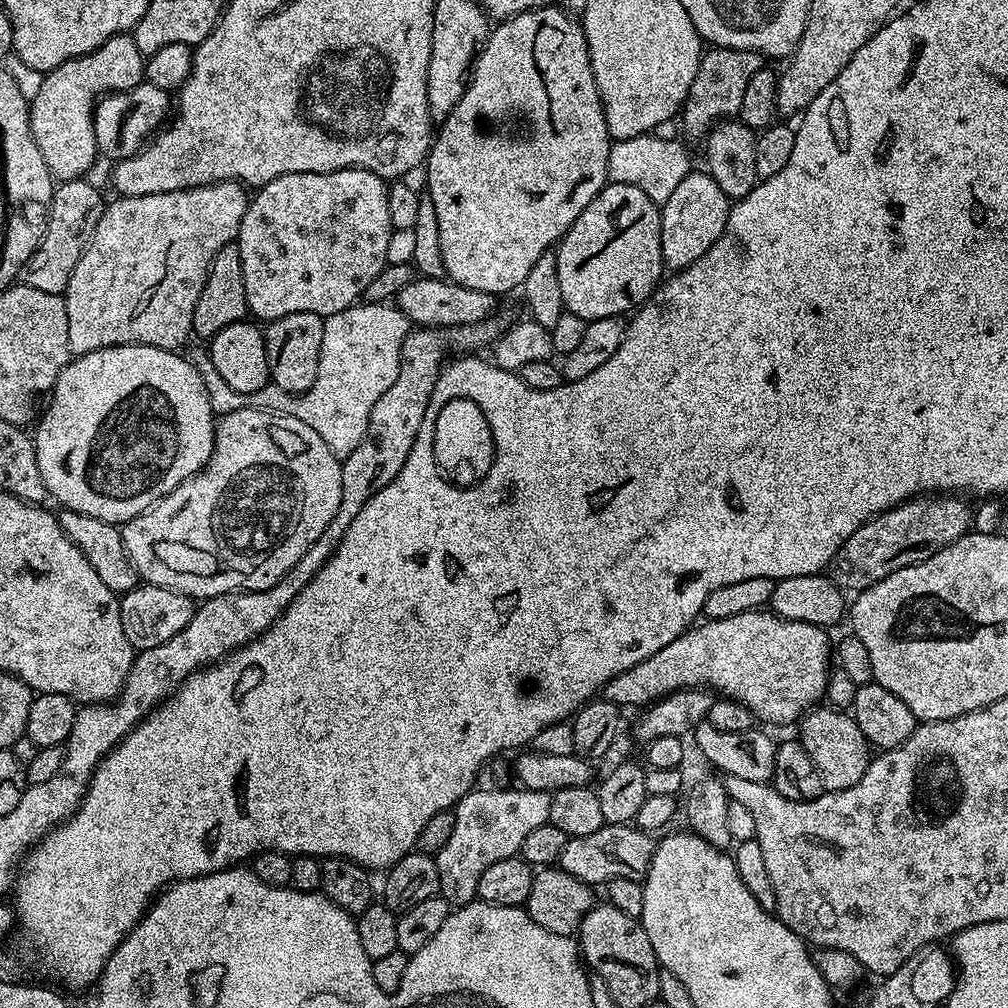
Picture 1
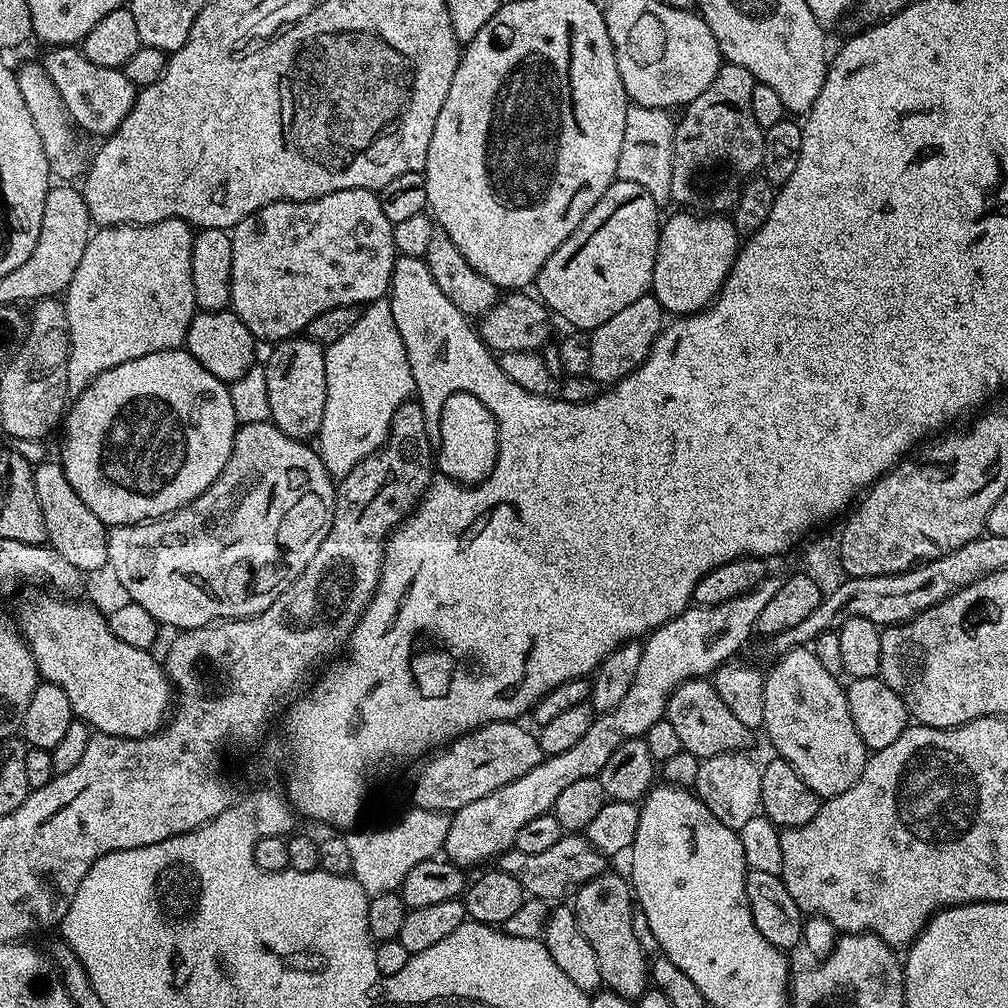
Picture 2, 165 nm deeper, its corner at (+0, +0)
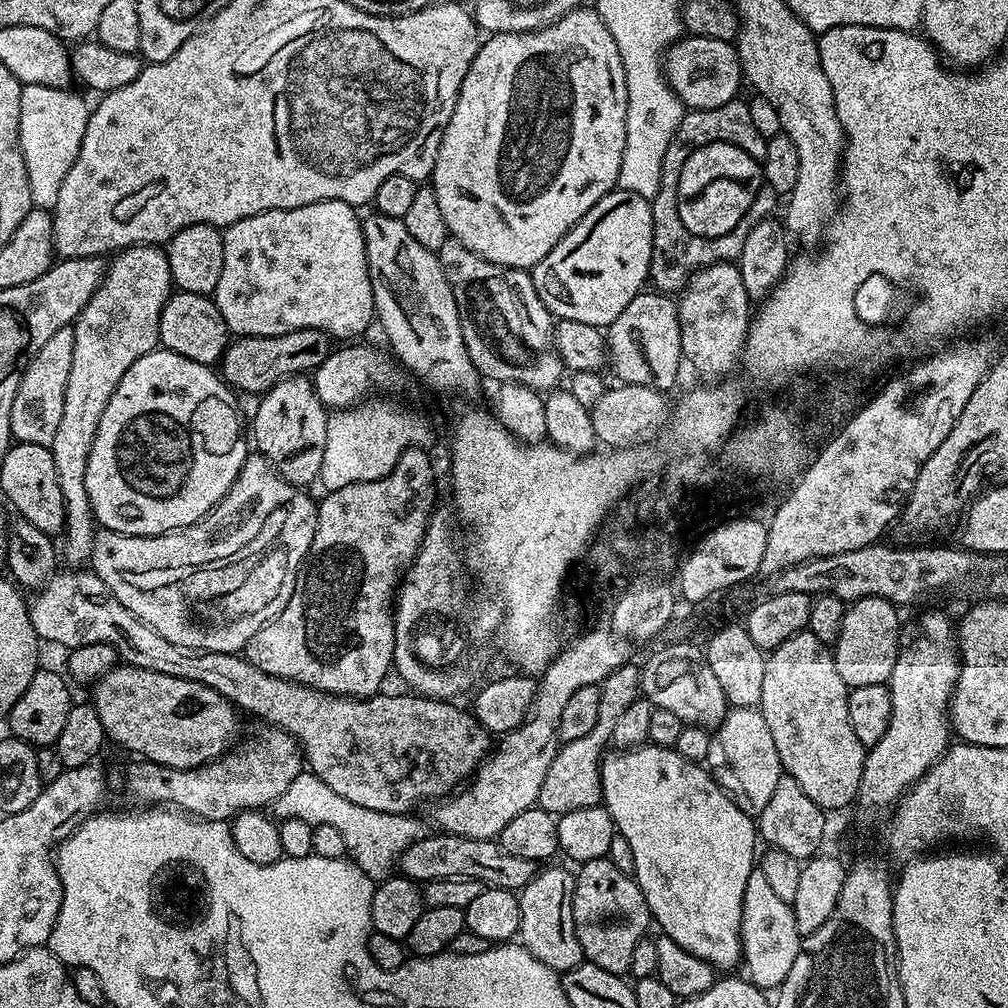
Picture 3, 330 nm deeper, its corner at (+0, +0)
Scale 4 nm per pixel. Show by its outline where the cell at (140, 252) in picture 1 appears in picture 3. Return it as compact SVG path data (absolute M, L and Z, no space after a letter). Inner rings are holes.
M135 244L111 257L104 280L74 321L74 362L70 362L70 378L66 378L62 419L50 446L66 506L64 531L58 544L63 563L64 560L68 563L65 565L84 566L92 559L98 525L92 514L90 494L86 494L86 462L94 446L94 434L98 434L102 410L106 410L110 394L122 382L122 374L147 352L157 351L160 319L173 291L167 251L154 244Z

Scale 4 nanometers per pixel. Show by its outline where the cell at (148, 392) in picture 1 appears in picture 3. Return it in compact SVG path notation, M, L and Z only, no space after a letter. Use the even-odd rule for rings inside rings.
M157 350L138 358L138 362L134 362L134 366L122 374L122 382L118 382L114 394L110 394L110 402L106 402L106 410L102 410L102 422L98 422L98 434L94 434L94 446L86 462L86 494L90 494L92 514L100 528L109 528L127 536L161 536L167 532L176 532L202 519L230 490L242 470L244 459L250 454L250 440L246 435L246 418L240 412L237 393L212 371L209 365L182 358L182 354Z

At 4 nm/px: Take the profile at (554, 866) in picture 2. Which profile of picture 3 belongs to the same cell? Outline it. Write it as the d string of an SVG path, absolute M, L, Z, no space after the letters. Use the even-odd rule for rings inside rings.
M427 834L414 842L400 855L398 868L408 879L417 882L441 880L442 878L474 878L489 888L525 888L535 878L538 871L537 861L530 858L514 858L506 854L496 840L462 838L447 834Z

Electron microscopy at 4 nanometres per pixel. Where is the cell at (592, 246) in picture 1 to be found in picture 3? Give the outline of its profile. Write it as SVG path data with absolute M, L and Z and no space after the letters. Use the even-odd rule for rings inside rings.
M617 187L565 234L530 270L538 298L560 320L586 322L601 330L630 306L630 302L649 283L654 222L652 205L642 194L630 194Z

